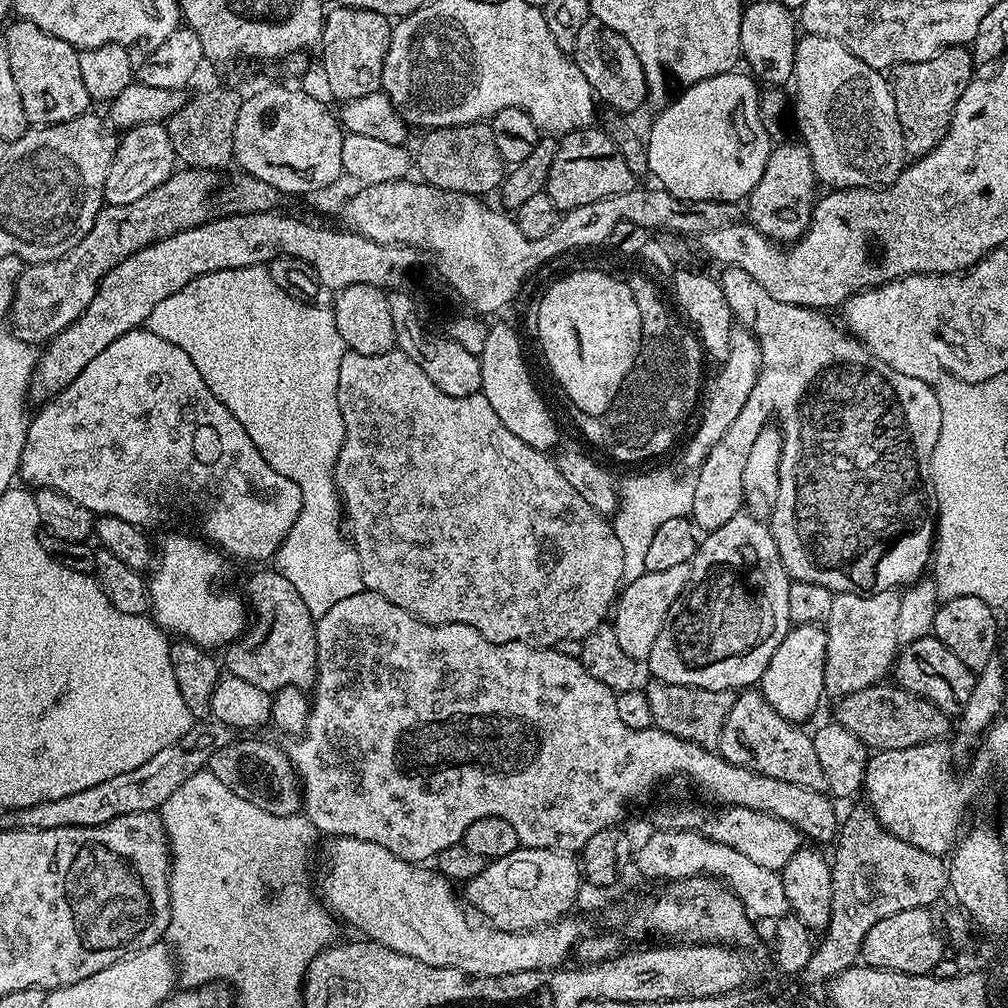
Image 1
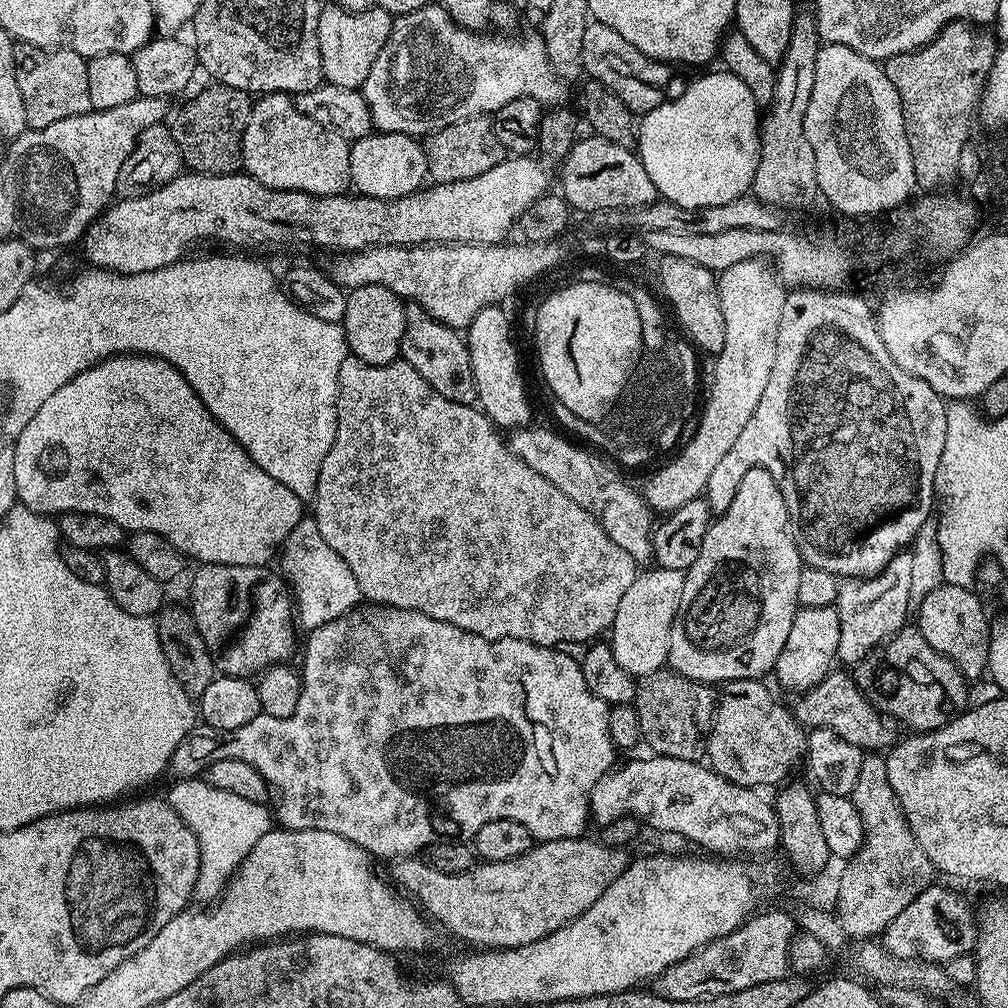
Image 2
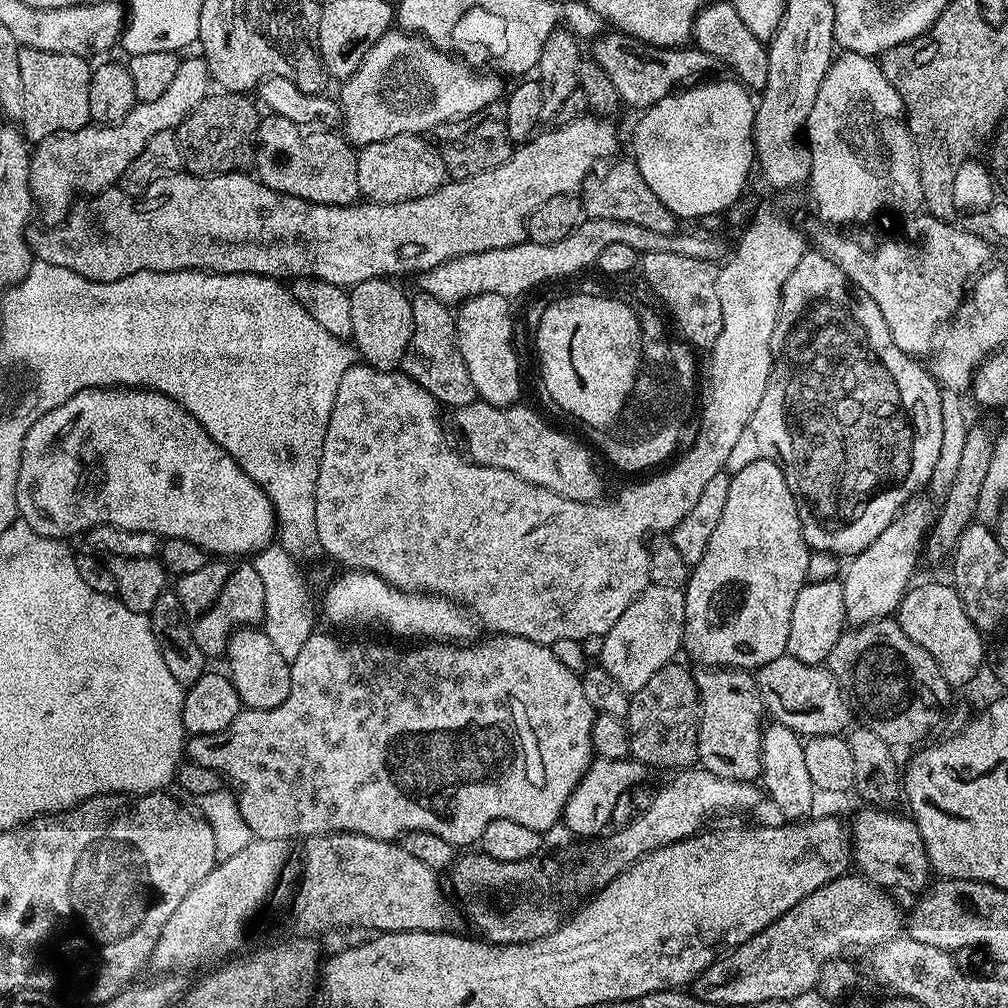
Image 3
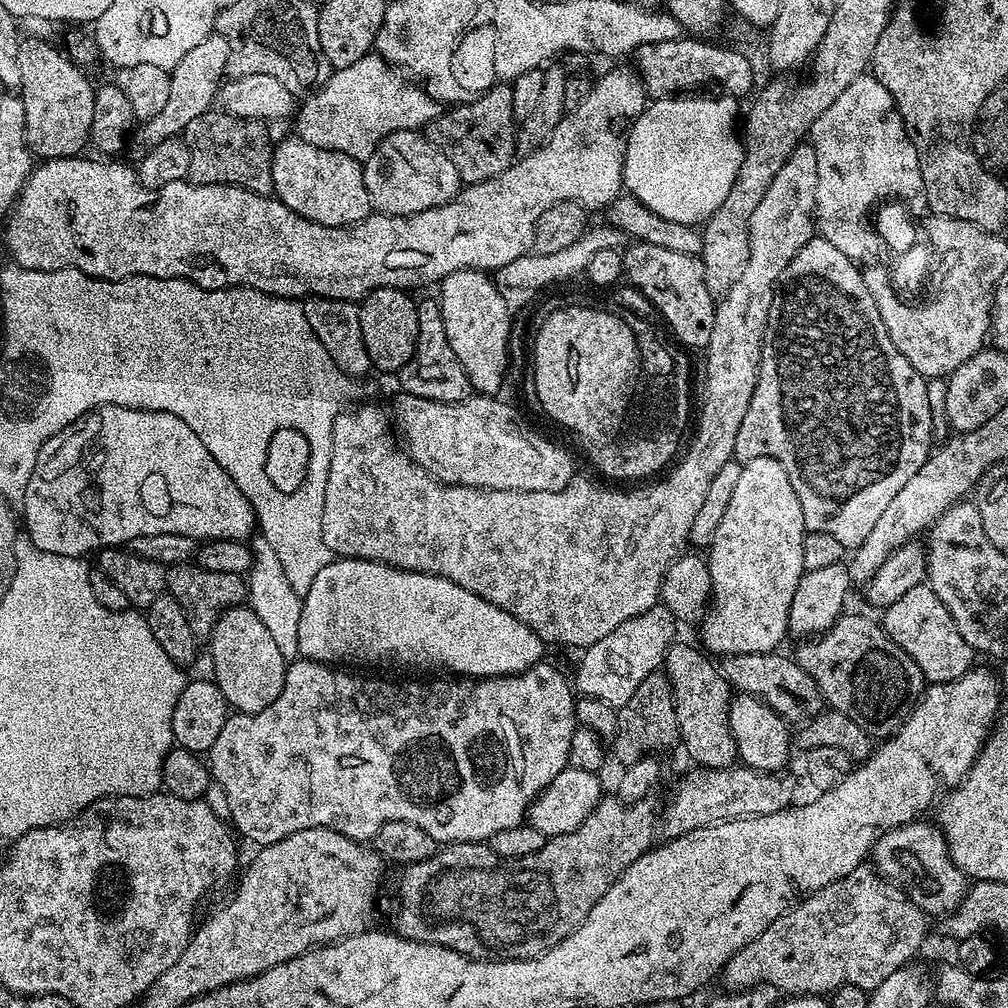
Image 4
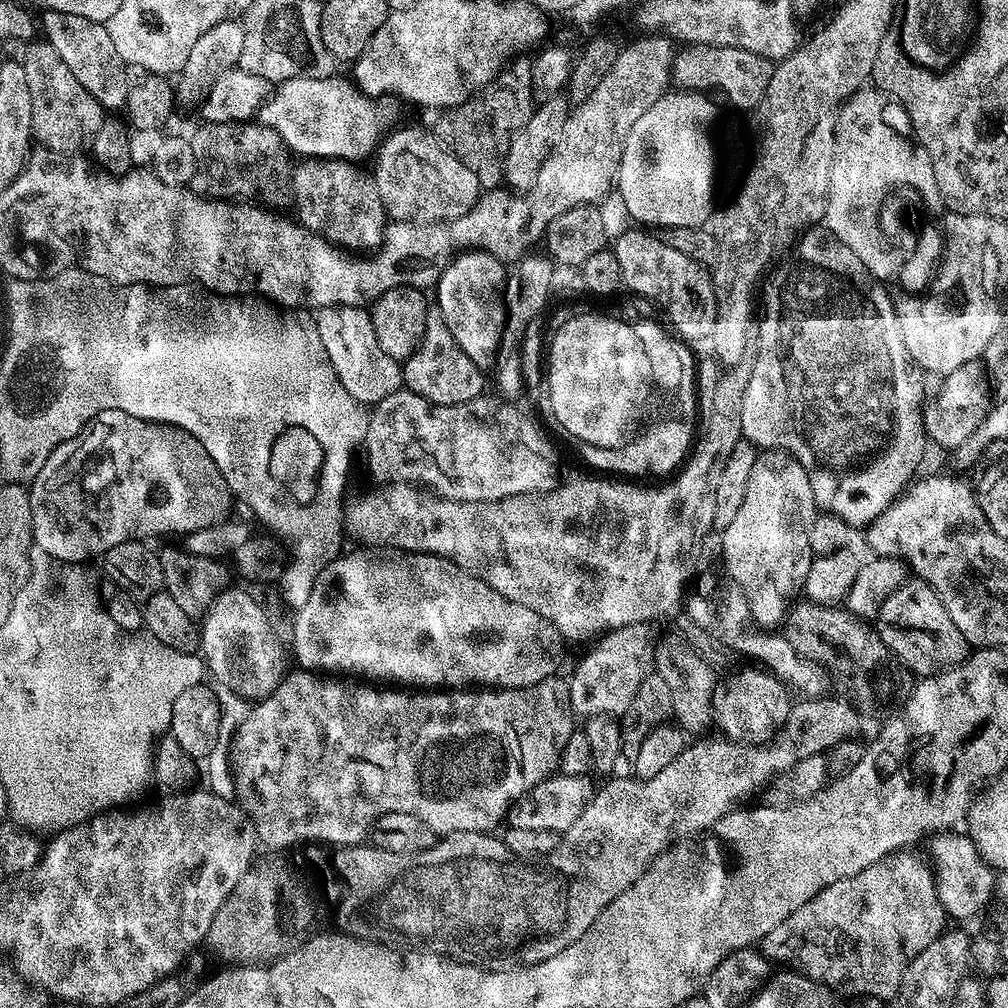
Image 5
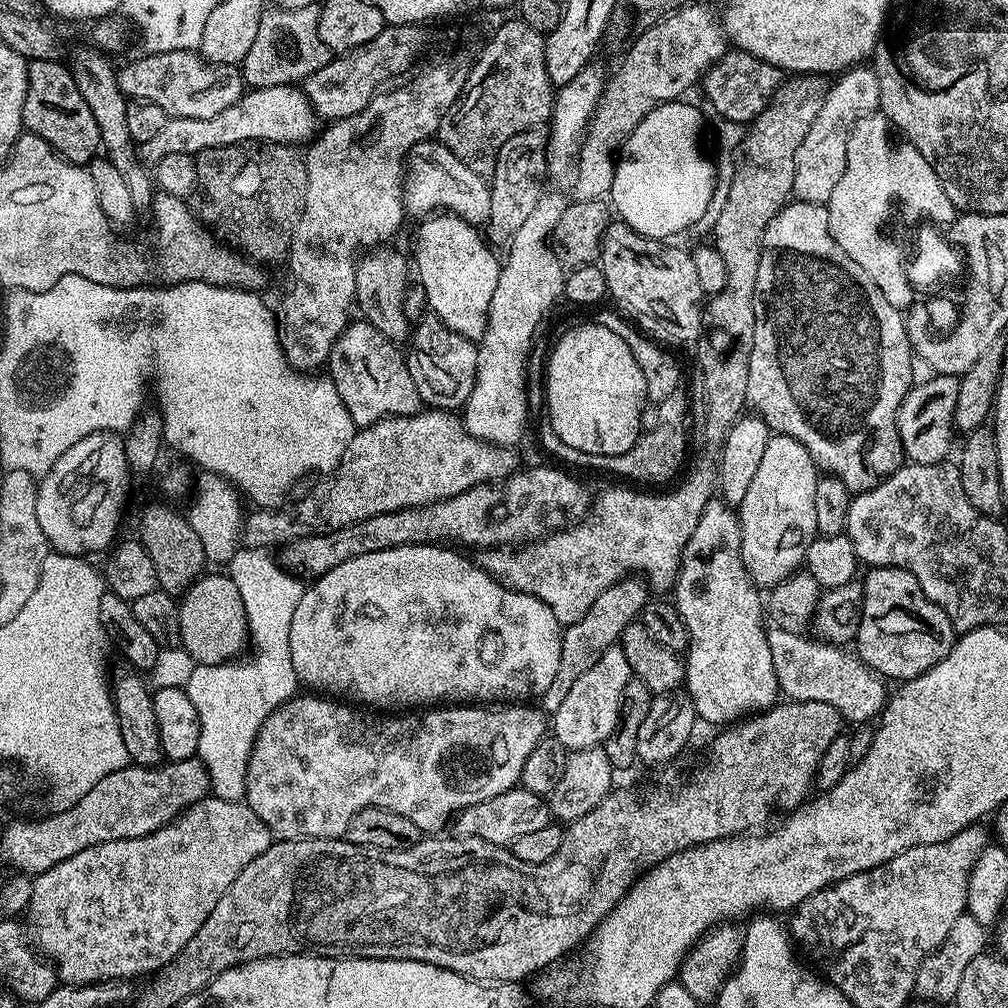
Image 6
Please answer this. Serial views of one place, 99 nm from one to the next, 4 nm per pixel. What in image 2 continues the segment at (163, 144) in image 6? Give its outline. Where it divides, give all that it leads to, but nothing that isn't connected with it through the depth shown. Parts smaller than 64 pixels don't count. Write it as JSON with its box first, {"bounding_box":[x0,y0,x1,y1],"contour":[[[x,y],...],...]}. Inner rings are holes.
{"bounding_box":[362,2,566,138],"contour":[[[428,2],[425,3],[423,8],[397,15],[392,21],[390,38],[386,38],[386,46],[382,46],[378,58],[374,58],[374,66],[370,66],[370,74],[366,74],[366,82],[362,89],[366,102],[370,106],[373,129],[378,132],[397,132],[398,134],[424,138],[431,133],[437,132],[439,128],[445,128],[459,120],[465,120],[471,116],[495,114],[502,106],[506,106],[506,102],[514,102],[514,98],[533,96],[539,104],[545,106],[556,106],[563,101],[560,99],[564,96],[564,87],[566,87],[566,84],[561,77],[556,75],[556,71],[553,70],[550,64],[543,35],[536,34],[536,36],[520,37],[488,35],[492,34],[485,34],[483,31],[464,28],[460,24],[457,24],[453,20],[452,15],[444,8],[441,8],[439,3],[436,2]]]}

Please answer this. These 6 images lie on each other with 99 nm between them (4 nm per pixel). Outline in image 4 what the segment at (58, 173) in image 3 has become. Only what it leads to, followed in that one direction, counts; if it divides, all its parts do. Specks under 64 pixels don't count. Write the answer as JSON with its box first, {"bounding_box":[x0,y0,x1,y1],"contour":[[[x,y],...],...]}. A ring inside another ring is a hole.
{"bounding_box":[130,34,231,150],"contour":[[[213,34],[198,42],[198,46],[194,46],[194,50],[190,50],[190,54],[186,54],[186,58],[182,58],[182,62],[178,62],[178,66],[171,69],[170,98],[166,106],[162,106],[162,111],[154,114],[154,118],[143,121],[135,129],[130,140],[131,147],[147,150],[158,146],[158,142],[166,142],[166,138],[180,136],[184,128],[194,122],[194,118],[209,111],[216,103],[216,91],[225,79],[231,53],[225,36]]]}

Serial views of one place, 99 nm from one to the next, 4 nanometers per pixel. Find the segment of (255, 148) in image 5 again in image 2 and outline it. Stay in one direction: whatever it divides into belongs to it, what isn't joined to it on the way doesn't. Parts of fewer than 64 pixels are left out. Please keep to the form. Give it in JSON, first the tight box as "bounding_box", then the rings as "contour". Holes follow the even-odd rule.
{"bounding_box":[170,82,254,176],"contour":[[[215,82],[209,83],[209,88],[204,88],[176,117],[173,115],[170,120],[170,127],[172,130],[172,137],[174,142],[178,146],[180,151],[180,159],[185,165],[193,172],[205,172],[208,176],[231,176],[233,174],[239,173],[242,168],[242,134],[246,130],[246,122],[250,118],[250,110],[252,109],[254,100],[251,95],[242,90],[238,90],[234,86],[226,86],[225,84],[217,84]]]}

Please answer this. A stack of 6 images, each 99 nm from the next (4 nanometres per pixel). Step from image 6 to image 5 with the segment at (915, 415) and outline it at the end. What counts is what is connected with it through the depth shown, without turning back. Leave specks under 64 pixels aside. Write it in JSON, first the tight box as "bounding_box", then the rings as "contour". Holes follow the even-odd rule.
{"bounding_box":[922,360,990,450],"contour":[[[980,360],[970,362],[966,366],[958,366],[954,374],[943,377],[939,381],[940,389],[936,397],[929,399],[922,408],[924,434],[940,448],[954,450],[978,430],[984,420],[984,415],[990,407],[990,388],[986,383],[986,373]],[[932,400],[932,401],[931,401]],[[989,400],[989,401],[988,401]]]}

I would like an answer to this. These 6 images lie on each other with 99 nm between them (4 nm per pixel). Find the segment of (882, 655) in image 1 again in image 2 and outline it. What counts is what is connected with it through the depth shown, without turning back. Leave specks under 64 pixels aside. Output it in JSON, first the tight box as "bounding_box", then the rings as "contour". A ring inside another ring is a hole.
{"bounding_box":[835,552,912,665],"contour":[[[899,552],[891,562],[878,573],[867,578],[848,578],[841,583],[835,602],[838,610],[838,650],[836,659],[842,665],[859,665],[868,652],[889,640],[910,620],[910,581],[912,580],[912,554]]]}

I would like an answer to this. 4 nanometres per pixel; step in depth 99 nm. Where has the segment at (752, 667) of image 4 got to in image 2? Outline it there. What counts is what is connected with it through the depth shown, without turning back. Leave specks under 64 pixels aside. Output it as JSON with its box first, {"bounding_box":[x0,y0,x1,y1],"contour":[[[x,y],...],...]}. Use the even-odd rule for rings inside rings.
{"bounding_box":[792,670,896,752],"contour":[[[834,670],[824,676],[822,682],[816,684],[808,692],[801,693],[792,705],[792,713],[803,727],[814,729],[830,729],[841,735],[846,742],[851,742],[866,752],[880,752],[889,749],[896,740],[893,730],[882,719],[881,713],[857,687],[855,679],[848,675]]]}

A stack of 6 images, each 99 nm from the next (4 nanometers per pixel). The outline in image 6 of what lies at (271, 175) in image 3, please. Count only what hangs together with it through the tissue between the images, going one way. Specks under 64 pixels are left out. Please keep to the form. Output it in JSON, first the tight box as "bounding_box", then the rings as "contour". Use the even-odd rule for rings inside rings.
{"bounding_box":[356,246,410,346],"contour":[[[381,246],[361,255],[356,266],[356,302],[359,315],[384,335],[387,340],[400,346],[409,339],[410,321],[404,309],[404,299],[410,287],[410,264],[392,246]]]}

